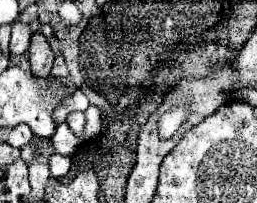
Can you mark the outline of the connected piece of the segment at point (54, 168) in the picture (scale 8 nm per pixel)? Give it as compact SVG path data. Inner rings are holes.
M57 155L57 157L53 157L53 165L49 165L49 167L51 167L51 177L63 177L63 175L67 175L67 171L71 167L71 159Z

